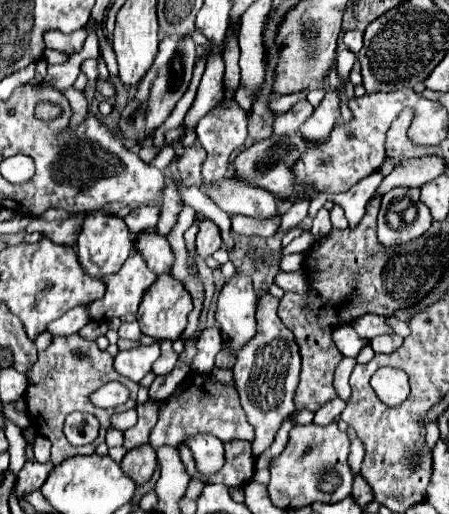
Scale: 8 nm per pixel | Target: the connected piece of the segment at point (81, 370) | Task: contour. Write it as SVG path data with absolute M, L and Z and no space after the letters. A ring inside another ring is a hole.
M78 333L74 335L68 335L68 337L54 337L52 343L38 353L38 359L32 367L28 367L28 371L24 373L26 379L28 379L28 389L26 389L26 409L28 409L28 415L32 419L32 425L36 429L36 433L44 435L50 439L52 443L52 463L58 465L74 455L84 455L84 453L94 453L96 447L100 443L104 443L104 435L106 435L106 429L110 427L110 417L114 413L120 413L122 409L132 409L137 406L137 393L139 390L139 384L132 380L118 375L114 371L113 367L114 357L108 353L108 351L102 351L98 349L96 341L88 341L84 337L80 337ZM74 349L80 349L82 351L82 357L77 358L72 355ZM110 381L119 381L124 384L130 393L128 401L122 405L122 407L116 407L116 409L98 409L90 403L90 395L102 387L102 385ZM72 411L86 411L86 413L92 413L98 417L100 425L102 425L102 431L98 435L98 439L90 445L84 445L84 447L74 447L66 441L64 433L62 433L62 425L64 425L64 419L68 413Z

